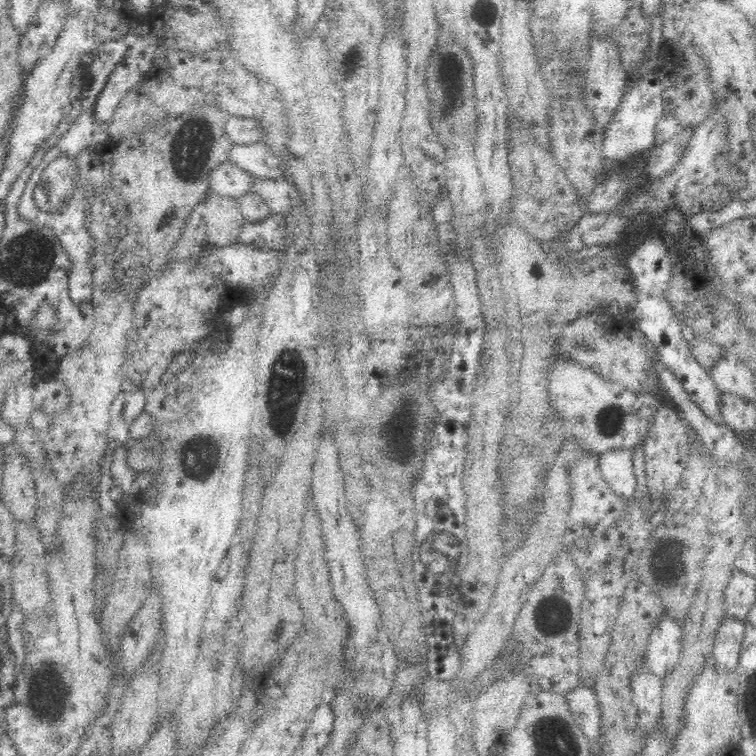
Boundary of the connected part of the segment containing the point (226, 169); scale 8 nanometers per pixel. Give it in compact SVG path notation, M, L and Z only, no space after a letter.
M228 160L210 172L209 190L216 192L216 195L236 199L250 193L252 182L254 177L250 173L234 166L234 163L230 164Z

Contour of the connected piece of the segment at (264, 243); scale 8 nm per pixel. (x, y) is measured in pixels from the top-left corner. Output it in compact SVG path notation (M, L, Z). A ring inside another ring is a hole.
M271 215L262 221L245 221L242 225L239 242L256 244L261 249L279 253L286 238L286 220L284 215Z

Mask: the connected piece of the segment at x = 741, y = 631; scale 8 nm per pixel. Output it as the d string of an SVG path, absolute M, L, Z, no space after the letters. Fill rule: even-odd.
M724 618L715 634L713 642L713 656L716 664L734 671L739 663L743 640L745 637L745 624L734 618Z

